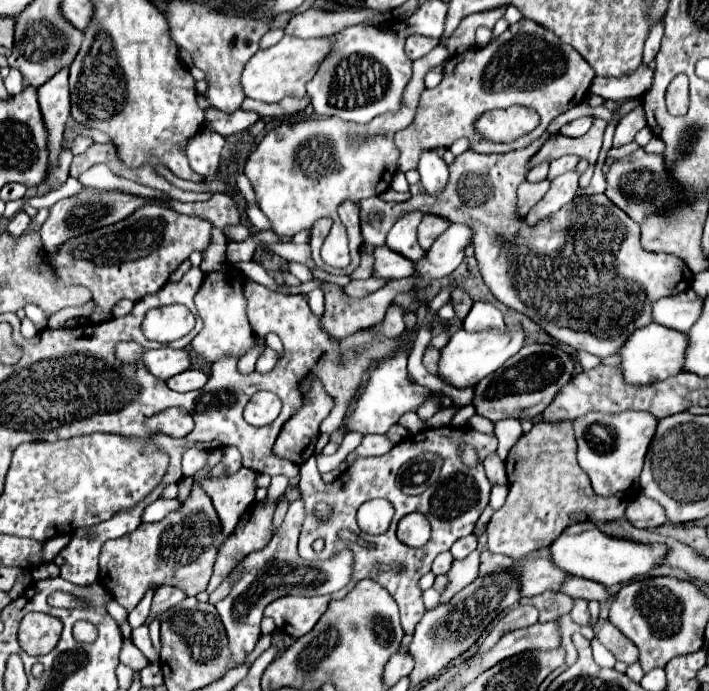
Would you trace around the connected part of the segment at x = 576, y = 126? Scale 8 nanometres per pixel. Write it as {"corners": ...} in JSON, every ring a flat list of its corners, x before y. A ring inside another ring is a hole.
{"corners":[[582,116,582,118,576,118,570,124,562,126,560,134,562,136,572,136,572,138,574,136,582,136,582,134,586,134,590,130,592,124,594,124,594,116]]}

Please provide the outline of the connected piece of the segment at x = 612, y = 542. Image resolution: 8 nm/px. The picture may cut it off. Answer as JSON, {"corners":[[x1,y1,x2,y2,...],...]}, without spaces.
{"corners":[[580,522,580,524,568,526,568,530,564,530,554,540,550,548,550,558,556,566,560,566,572,576,596,580,604,586,614,586,614,584,624,584,636,578,646,578,654,568,664,566,668,552,670,552,668,546,660,542,644,544,628,538,616,538,610,534,604,534,592,522]]}

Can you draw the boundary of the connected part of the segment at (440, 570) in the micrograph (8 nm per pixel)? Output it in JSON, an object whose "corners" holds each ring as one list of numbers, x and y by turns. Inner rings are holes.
{"corners":[[442,552,442,554,438,554,436,556,436,560,432,562,432,572,434,574,446,574,446,570,450,568,450,564,452,564,452,554,450,552]]}

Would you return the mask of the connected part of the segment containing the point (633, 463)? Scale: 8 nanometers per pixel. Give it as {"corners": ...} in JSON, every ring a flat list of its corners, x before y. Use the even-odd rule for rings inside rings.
{"corners":[[588,412,586,416,574,420,580,466,590,476,596,494,626,496,636,488,648,446,656,434,656,426,658,420,648,412]]}

